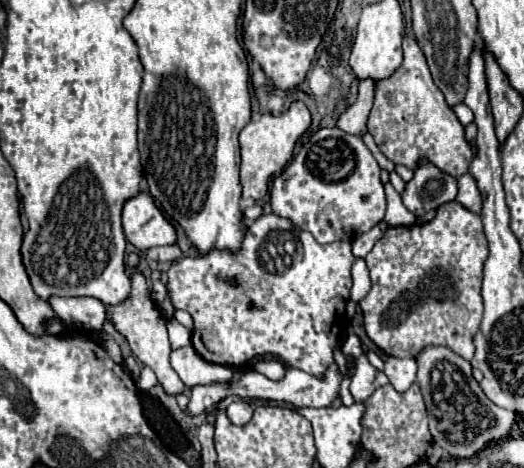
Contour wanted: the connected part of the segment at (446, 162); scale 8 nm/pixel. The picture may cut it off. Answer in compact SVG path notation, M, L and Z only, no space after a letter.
M406 35L402 41L404 63L388 79L378 83L374 93L374 107L368 119L368 133L374 137L380 151L392 161L410 169L416 167L420 157L428 157L436 167L454 175L456 179L468 173L470 161L474 161L472 145L464 137L464 125L446 105L442 91L434 85L426 65L426 57L416 39Z

